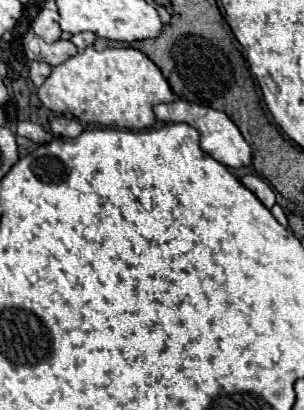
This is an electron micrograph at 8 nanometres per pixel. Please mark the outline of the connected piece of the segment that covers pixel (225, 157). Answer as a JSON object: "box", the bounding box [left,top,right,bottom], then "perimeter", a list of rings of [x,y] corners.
{"box":[154,100,252,168],"perimeter":[[[176,100],[176,102],[168,102],[168,104],[158,104],[154,108],[154,114],[162,122],[184,122],[184,124],[190,124],[192,128],[196,128],[200,132],[200,148],[208,156],[218,160],[220,164],[224,164],[228,168],[242,168],[242,166],[250,164],[252,148],[242,138],[242,134],[236,128],[236,124],[224,112],[208,108],[208,106],[194,104],[194,102],[188,102],[188,100]]]}

